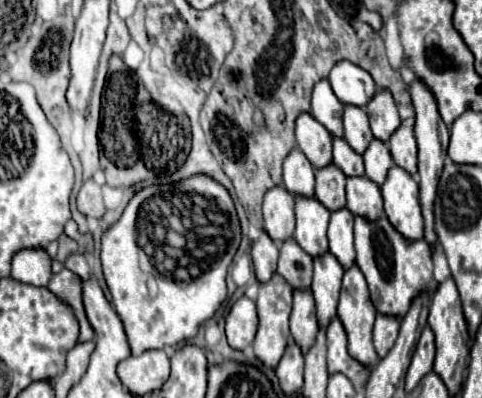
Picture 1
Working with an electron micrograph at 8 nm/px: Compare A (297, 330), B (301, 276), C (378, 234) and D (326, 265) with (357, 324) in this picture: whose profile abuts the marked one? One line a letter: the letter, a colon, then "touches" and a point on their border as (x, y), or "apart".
A: apart
B: apart
C: touches (367, 287)
D: touches (339, 292)

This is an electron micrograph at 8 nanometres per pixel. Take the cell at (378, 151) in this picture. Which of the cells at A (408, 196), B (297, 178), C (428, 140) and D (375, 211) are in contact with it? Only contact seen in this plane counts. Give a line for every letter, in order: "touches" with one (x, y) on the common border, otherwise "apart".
A: touches (386, 175)
B: apart
C: apart
D: touches (371, 180)

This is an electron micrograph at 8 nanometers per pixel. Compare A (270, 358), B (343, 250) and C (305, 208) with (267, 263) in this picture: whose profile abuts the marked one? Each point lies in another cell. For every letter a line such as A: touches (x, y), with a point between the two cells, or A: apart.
A: touches (268, 279)
B: apart
C: apart

